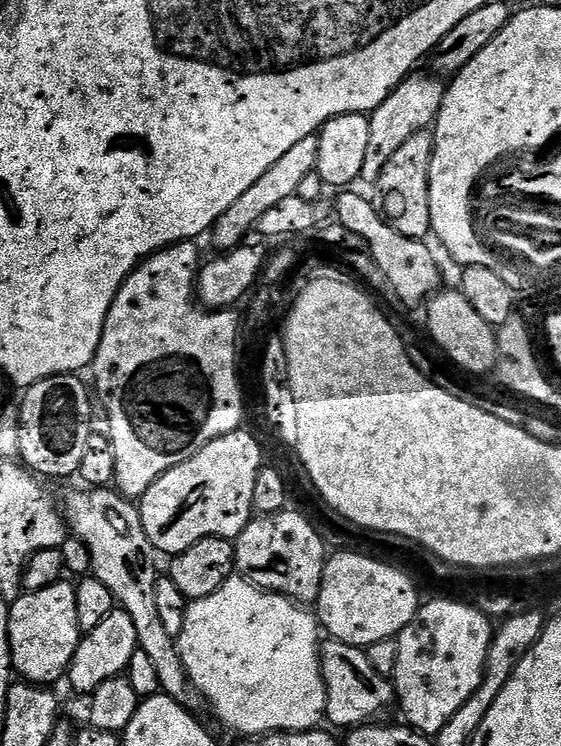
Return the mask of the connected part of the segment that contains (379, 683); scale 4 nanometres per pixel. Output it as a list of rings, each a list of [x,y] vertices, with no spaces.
[[[328,638],[320,645],[320,669],[326,686],[327,723],[337,724],[343,730],[357,728],[359,724],[375,721],[383,708],[393,707],[394,684],[389,677],[378,674],[370,662],[367,651],[346,642]]]

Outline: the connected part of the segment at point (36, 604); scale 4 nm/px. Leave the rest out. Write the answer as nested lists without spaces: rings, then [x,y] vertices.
[[[61,582],[54,586],[46,586],[46,590],[24,592],[17,600],[11,601],[8,610],[8,641],[15,675],[21,681],[41,686],[52,686],[55,680],[63,681],[71,666],[75,651],[78,650],[82,637],[78,626],[78,598],[76,584]]]

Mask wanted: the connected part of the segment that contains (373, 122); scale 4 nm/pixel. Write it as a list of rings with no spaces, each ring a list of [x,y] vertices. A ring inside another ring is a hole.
[[[421,70],[413,71],[403,82],[391,92],[370,114],[370,146],[366,146],[366,165],[379,166],[387,162],[390,154],[406,138],[414,138],[414,134],[431,129],[436,122],[436,116],[442,106],[444,97],[445,81],[439,75],[427,76]],[[440,79],[440,80],[439,80]]]

